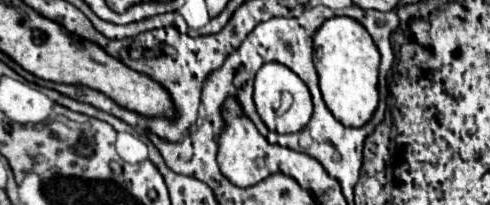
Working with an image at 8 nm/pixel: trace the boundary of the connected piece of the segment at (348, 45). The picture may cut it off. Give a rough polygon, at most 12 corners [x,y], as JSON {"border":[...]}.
{"border":[[354,18],[314,34],[328,110],[364,126],[378,106],[380,54]]}

